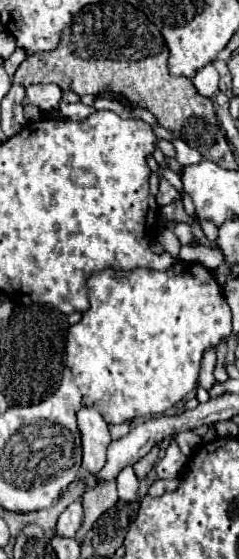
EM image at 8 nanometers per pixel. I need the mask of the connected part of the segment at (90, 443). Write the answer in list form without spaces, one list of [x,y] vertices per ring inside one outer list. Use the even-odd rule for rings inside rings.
[[[83,406],[77,412],[77,426],[81,430],[83,468],[89,472],[97,472],[101,470],[101,466],[105,466],[105,450],[111,442],[107,422],[101,418],[97,408]]]

